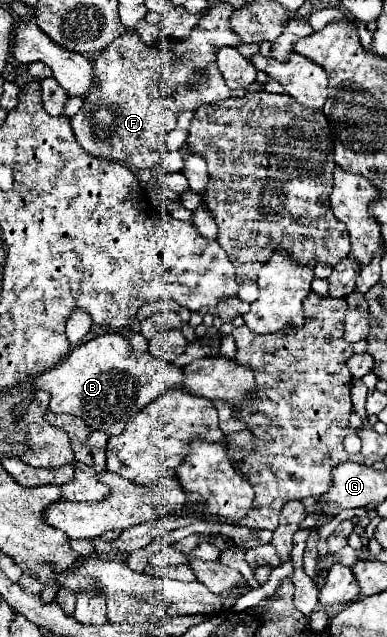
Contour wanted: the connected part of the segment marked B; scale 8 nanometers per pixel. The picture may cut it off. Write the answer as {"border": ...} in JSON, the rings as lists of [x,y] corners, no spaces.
{"border":[[[105,333],[75,347],[57,367],[43,371],[31,383],[51,395],[49,409],[53,413],[69,413],[83,419],[91,431],[117,435],[147,403],[167,389],[183,389],[183,371],[151,353],[139,353],[131,343],[117,335]]]}

